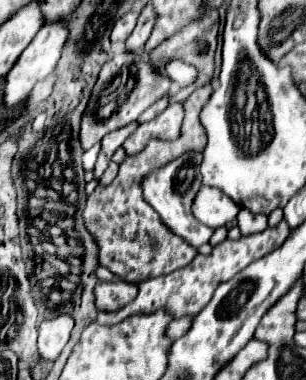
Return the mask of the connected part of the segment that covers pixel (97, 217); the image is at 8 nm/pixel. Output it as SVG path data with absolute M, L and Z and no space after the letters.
M211 84L201 86L183 102L185 120L181 126L179 140L173 142L151 140L141 154L129 156L119 166L119 176L109 186L99 184L95 192L87 198L83 222L89 234L93 236L95 244L99 246L97 252L99 266L109 268L123 282L139 284L147 278L169 274L173 270L187 266L197 256L197 250L191 244L187 244L183 238L175 236L161 224L157 212L141 196L141 180L145 180L145 176L151 170L165 166L169 160L183 156L185 152L201 152L205 148L205 132L199 124L199 112L203 104L209 100L211 92L213 92Z

